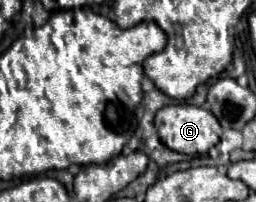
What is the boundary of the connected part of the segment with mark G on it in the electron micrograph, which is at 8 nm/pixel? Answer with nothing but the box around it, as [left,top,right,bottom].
[155,104,219,154]

